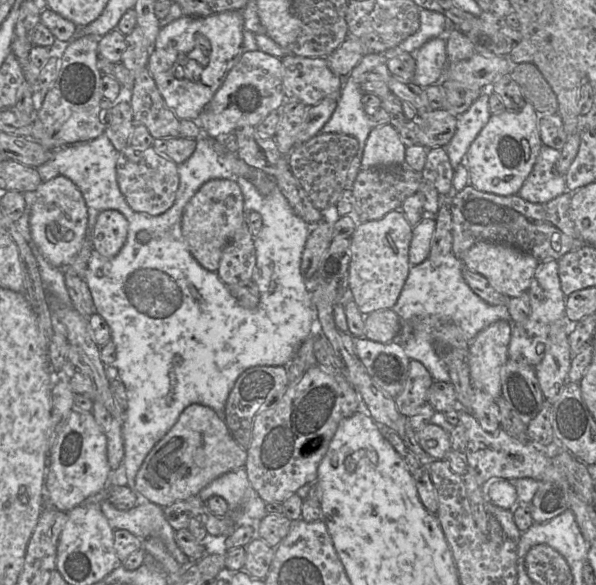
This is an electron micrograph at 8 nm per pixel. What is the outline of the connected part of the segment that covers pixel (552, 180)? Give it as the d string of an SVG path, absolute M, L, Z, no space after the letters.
M542 144L534 167L517 195L532 203L546 203L565 192L572 196L575 192L567 190L566 175L555 170L560 155L561 150Z

